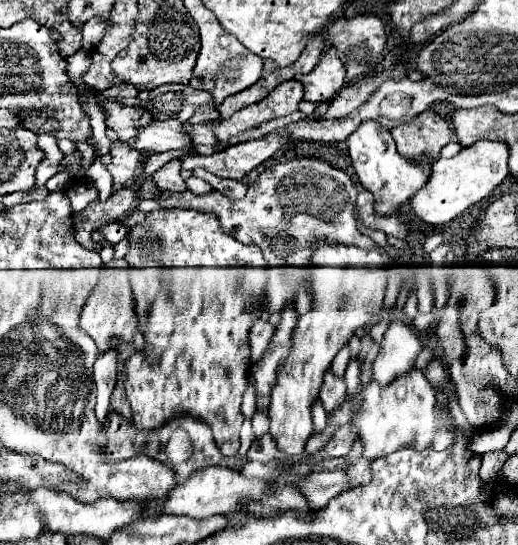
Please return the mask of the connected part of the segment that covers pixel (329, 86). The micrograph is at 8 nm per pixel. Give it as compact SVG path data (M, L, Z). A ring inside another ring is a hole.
M331 48L323 56L323 60L313 68L313 72L301 76L299 80L305 86L305 100L317 104L331 102L345 86L345 64Z

